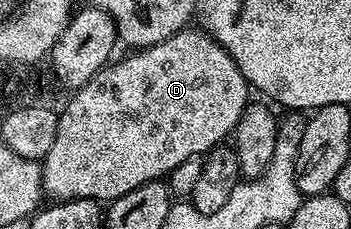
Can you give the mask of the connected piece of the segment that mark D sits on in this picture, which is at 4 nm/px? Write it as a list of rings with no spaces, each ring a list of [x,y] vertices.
[[[188,26],[175,36],[169,37],[168,40],[162,40],[159,44],[153,45],[152,48],[140,48],[132,51],[128,60],[117,62],[115,60],[108,63],[87,84],[78,88],[78,91],[70,97],[72,100],[59,112],[57,138],[53,141],[49,154],[41,162],[43,190],[52,201],[92,199],[100,202],[110,202],[116,200],[125,194],[129,194],[129,190],[137,190],[137,186],[145,186],[145,182],[170,177],[171,171],[177,166],[181,166],[181,162],[185,162],[185,158],[203,156],[211,149],[220,147],[226,141],[223,139],[226,136],[228,139],[234,133],[237,122],[249,103],[249,97],[247,97],[247,92],[249,93],[248,82],[241,74],[237,62],[233,62],[229,53],[207,31],[196,28],[195,26]]]

